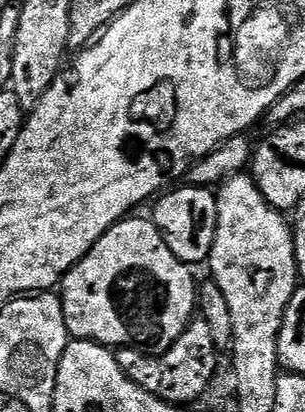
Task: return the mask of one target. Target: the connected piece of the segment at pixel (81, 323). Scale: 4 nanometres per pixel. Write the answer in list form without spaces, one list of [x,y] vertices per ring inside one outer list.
[[[131,215],[126,219],[118,221],[113,228],[105,231],[105,235],[101,235],[101,239],[97,239],[97,243],[91,250],[78,261],[73,268],[63,274],[61,282],[61,296],[63,299],[63,310],[65,311],[65,323],[67,324],[67,332],[72,338],[80,341],[95,341],[98,345],[108,347],[134,347],[144,353],[158,355],[169,351],[169,347],[173,347],[173,343],[177,343],[177,339],[181,339],[181,335],[190,327],[193,318],[197,313],[197,280],[193,274],[192,266],[187,265],[181,259],[177,259],[177,255],[173,255],[173,251],[169,251],[169,243],[165,243],[165,239],[161,235],[161,231],[155,226],[154,220],[143,217],[135,217],[139,215]]]

